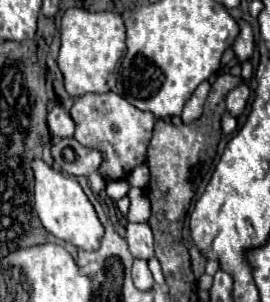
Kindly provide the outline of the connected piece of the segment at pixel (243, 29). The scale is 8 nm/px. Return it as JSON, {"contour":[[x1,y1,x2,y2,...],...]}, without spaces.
{"contour":[[240,20,238,24,240,24,240,34,238,34,238,38,236,38,232,50,234,50,234,54,236,54,236,58,238,58,240,62,246,62,246,60,252,58,252,52,254,52,252,28,250,28,250,24,246,24,244,20]]}

